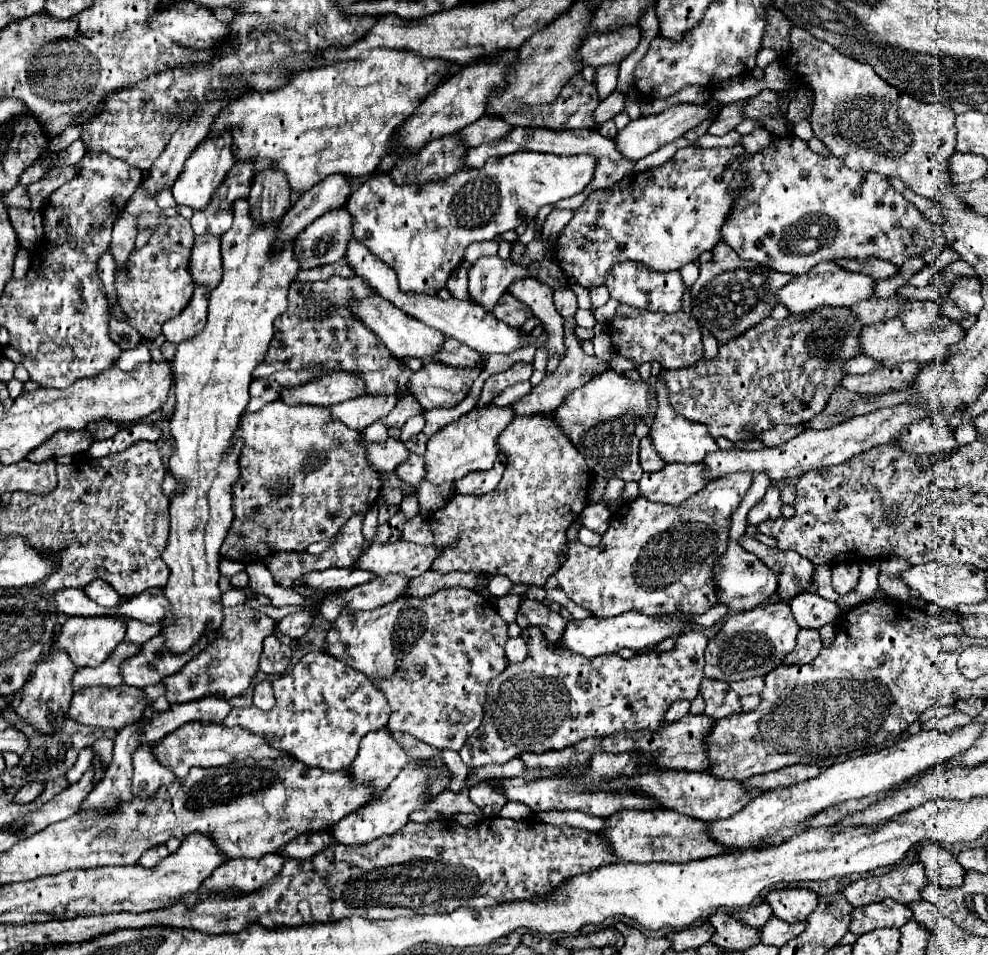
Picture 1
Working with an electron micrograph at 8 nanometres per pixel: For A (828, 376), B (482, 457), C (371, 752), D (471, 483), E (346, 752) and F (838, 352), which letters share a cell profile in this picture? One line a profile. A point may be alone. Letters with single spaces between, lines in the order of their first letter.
A F
B
C
D
E

